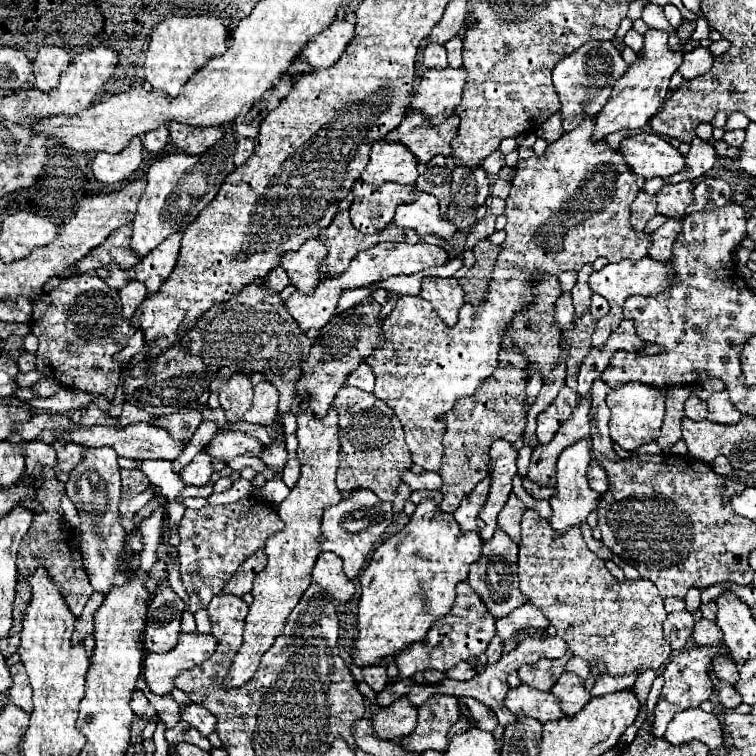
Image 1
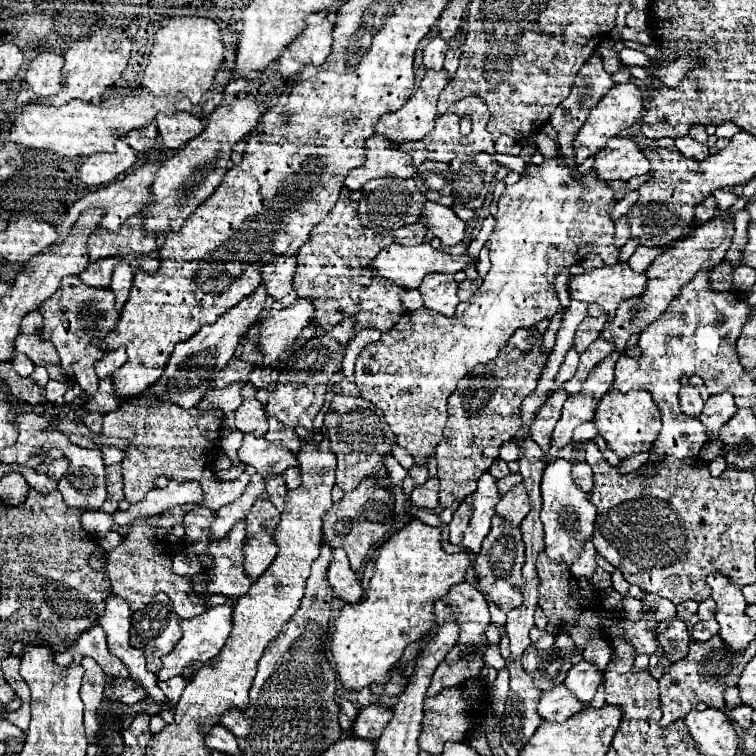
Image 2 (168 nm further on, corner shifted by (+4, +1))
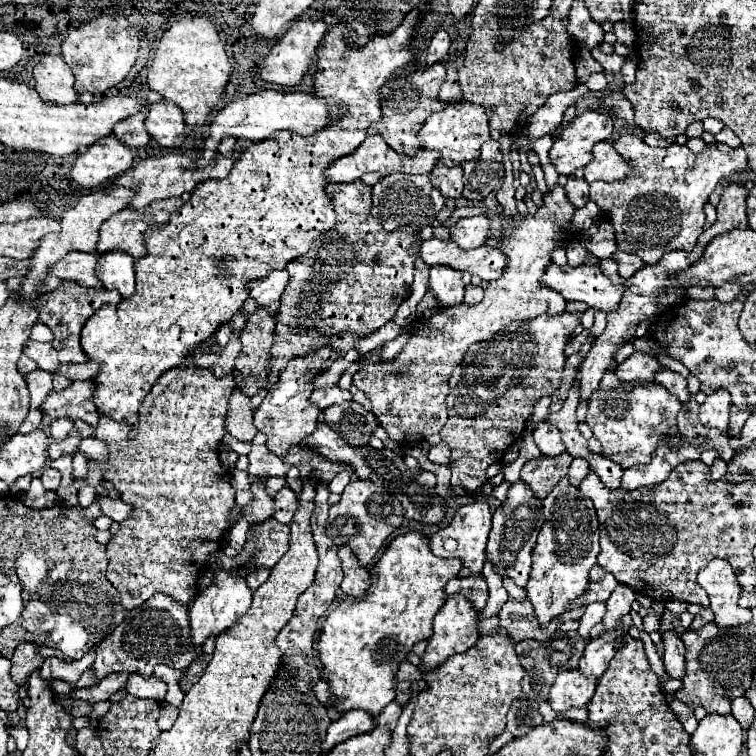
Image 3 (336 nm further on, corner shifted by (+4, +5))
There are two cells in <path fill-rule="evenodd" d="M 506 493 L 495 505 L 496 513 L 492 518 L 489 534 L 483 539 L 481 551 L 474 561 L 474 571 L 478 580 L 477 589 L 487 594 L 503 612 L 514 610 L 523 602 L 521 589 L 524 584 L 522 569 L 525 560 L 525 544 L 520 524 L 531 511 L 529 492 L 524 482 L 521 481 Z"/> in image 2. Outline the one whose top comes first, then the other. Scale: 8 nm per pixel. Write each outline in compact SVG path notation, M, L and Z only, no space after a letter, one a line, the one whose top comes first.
M521 481L520 484L513 486L506 493L495 505L495 511L508 522L520 525L527 513L531 511L529 492L524 482Z
M495 513L489 534L483 539L481 551L476 557L474 571L478 580L477 589L487 594L503 612L509 612L520 606L523 602L521 589L524 584L522 569L525 560L525 544L521 526L508 522L502 515Z

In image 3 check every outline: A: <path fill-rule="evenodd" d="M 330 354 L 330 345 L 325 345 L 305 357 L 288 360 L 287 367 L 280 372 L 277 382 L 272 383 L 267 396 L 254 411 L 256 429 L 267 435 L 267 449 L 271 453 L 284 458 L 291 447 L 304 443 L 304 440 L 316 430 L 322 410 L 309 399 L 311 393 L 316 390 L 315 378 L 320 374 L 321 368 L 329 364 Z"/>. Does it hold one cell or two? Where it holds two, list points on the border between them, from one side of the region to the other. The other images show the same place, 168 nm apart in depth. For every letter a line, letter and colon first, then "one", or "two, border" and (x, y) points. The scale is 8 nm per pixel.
A: one

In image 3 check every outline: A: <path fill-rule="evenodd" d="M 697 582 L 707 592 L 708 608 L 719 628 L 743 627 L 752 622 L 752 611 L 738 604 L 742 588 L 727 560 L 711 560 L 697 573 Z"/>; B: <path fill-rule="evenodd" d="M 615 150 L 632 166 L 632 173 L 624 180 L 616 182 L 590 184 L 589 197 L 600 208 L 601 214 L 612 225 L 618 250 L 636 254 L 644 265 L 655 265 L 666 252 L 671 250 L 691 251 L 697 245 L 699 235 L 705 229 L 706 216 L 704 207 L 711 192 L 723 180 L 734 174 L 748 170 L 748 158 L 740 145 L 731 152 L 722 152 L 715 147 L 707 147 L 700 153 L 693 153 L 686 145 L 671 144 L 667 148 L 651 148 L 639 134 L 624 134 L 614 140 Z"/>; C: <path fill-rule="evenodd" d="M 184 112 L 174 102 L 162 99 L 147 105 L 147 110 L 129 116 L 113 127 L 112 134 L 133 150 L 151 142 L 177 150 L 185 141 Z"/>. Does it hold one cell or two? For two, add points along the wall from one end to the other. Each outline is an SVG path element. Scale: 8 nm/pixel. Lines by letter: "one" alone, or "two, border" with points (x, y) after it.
A: one
B: one
C: two, border (147, 110), (144, 128), (153, 141)

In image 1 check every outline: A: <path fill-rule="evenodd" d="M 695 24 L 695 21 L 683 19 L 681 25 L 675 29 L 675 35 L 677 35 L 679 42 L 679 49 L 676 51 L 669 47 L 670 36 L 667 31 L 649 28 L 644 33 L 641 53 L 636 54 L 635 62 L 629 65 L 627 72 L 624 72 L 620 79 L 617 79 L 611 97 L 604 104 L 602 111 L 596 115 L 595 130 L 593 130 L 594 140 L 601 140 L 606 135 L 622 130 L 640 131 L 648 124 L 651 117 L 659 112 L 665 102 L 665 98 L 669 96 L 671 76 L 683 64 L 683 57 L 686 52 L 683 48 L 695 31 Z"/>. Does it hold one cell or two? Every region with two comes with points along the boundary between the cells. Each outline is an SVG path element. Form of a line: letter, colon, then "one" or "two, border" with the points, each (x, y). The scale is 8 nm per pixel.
A: one

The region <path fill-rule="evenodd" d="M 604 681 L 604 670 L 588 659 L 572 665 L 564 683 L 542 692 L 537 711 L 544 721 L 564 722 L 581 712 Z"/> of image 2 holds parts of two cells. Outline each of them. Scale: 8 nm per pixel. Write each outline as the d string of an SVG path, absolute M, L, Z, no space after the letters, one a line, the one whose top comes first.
M582 659L569 669L564 684L580 702L587 706L603 681L604 670L597 667L592 661Z
M562 683L542 692L537 711L544 721L560 723L581 712L583 708L586 708L586 705Z

